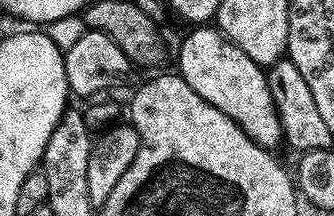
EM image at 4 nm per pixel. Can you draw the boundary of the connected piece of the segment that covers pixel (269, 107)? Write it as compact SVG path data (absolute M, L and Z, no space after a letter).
M201 24L190 30L193 31L189 34L189 42L177 50L176 69L181 78L187 80L207 104L231 116L255 144L267 151L276 151L276 146L280 147L283 142L281 121L275 110L275 100L271 100L271 88L267 88L266 71L212 25Z

